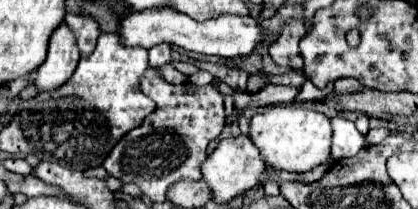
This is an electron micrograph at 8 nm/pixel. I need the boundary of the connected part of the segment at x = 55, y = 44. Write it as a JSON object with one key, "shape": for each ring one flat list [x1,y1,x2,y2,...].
{"shape":[[61,24,61,28,49,40,47,60,37,68,37,80,35,80,37,92,49,92,61,88,73,76,79,58,81,56,77,52,73,32,69,32,67,24]]}

